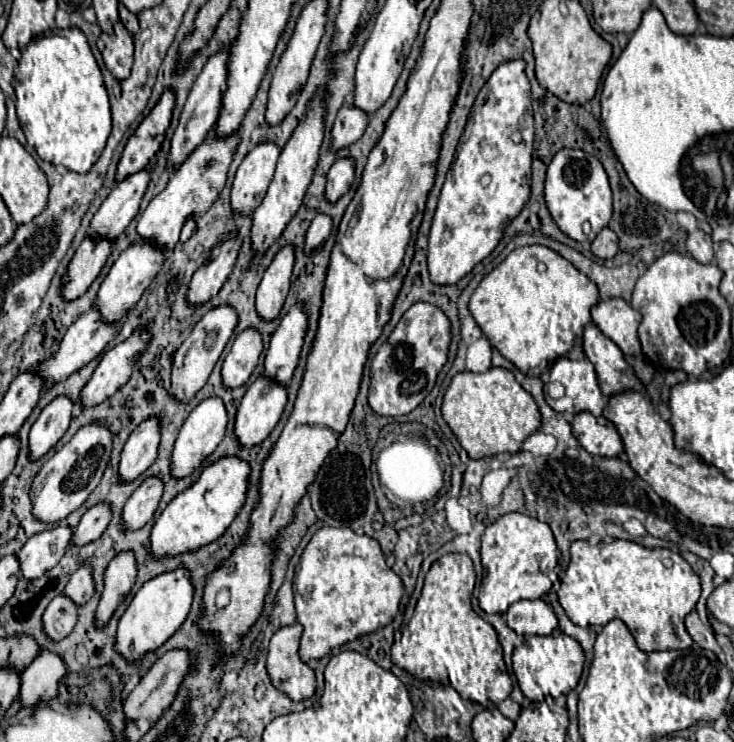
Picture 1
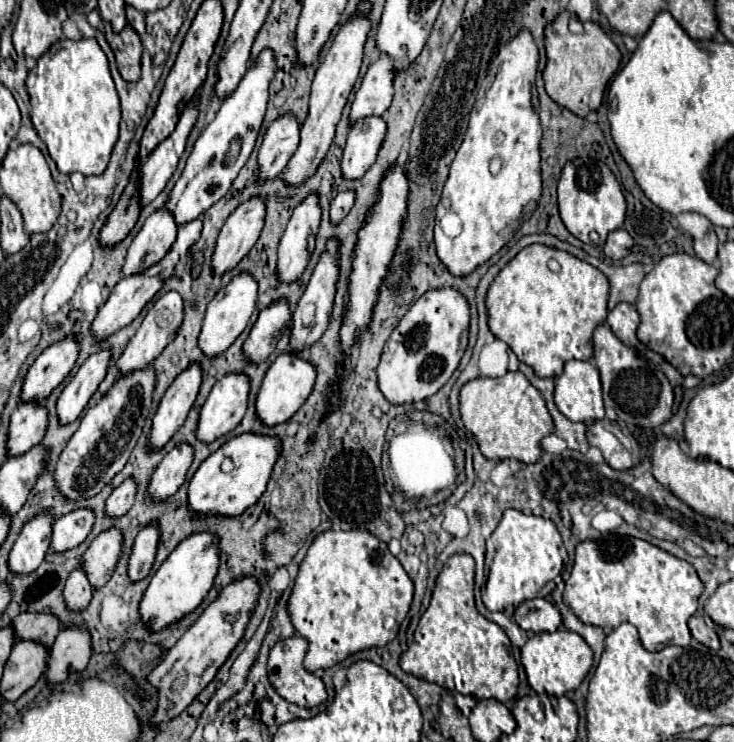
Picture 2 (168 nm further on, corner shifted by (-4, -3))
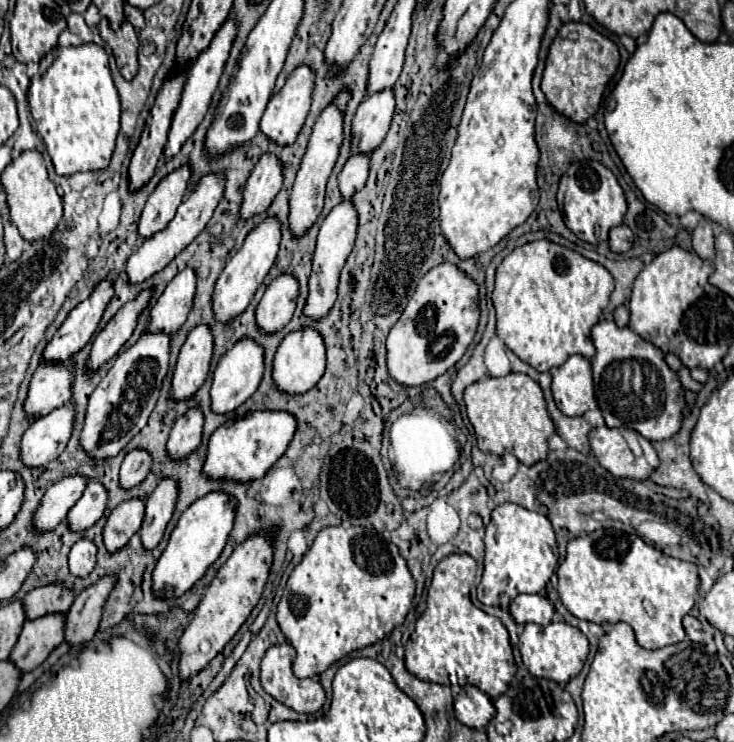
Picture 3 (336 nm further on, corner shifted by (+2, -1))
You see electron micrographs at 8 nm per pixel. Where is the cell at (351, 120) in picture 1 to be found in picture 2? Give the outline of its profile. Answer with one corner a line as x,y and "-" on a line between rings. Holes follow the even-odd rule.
379,55
375,63
369,65
363,83
359,91
355,93
355,101
351,105
351,115
349,121
355,125
355,121
363,117
381,117
393,97
393,71
391,71
391,61
387,55

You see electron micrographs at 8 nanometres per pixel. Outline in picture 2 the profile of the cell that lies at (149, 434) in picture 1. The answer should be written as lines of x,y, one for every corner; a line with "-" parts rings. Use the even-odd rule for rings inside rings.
191,365
167,389
151,423
151,431
149,431
151,451
163,449
167,441
179,431
191,405
195,403
199,385
201,385
201,369
197,365

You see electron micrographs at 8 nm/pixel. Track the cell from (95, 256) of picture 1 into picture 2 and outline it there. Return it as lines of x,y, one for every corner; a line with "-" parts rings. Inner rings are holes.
133,173
129,185
125,187
121,199
117,201
115,209
111,211
109,219
99,231
99,243
107,249
113,249
127,237
127,233
135,227
139,217
139,197
137,197
137,173

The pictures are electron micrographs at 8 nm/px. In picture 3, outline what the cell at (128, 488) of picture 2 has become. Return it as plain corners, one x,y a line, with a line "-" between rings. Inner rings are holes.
141,447
129,451
121,463
121,473
119,473
121,487
129,489
129,487
139,485
145,479
145,475
149,473
151,463
153,463
153,457
149,455
149,451
145,451

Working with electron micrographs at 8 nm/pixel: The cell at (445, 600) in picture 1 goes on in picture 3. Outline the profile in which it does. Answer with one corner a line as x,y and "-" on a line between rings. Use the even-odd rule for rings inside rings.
453,553
437,563
427,593
427,609
417,619
415,630
405,646
405,667
421,681
439,685
475,685
491,699
497,699
507,691
517,667
509,633
503,623
475,607
469,599
475,571
475,559
465,553

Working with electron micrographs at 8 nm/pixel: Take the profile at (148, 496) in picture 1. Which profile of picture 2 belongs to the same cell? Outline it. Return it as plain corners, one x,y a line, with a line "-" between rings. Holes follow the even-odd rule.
185,443
169,451
163,457
161,465
155,469
155,473
151,475
151,481
147,485
147,497
151,497
151,501
155,503
161,503
173,497
177,489
183,485
185,473
191,461
193,461
193,449

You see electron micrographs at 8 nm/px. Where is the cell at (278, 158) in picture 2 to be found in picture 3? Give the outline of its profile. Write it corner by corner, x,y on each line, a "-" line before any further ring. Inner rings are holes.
299,65
297,69
293,69
293,73
287,77
283,89
279,93
275,93
265,109
265,115
261,119
261,131
275,143
279,145
291,145
295,143
305,117
309,113
311,107
311,95
313,95
313,87
315,87
315,73
309,65

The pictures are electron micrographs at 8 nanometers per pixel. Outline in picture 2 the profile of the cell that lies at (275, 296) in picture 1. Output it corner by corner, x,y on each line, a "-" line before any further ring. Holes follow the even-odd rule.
309,195
289,219
289,225
281,237
277,253
277,273
279,281
297,281
309,261
309,255
315,247
315,235
319,229
321,209
317,195

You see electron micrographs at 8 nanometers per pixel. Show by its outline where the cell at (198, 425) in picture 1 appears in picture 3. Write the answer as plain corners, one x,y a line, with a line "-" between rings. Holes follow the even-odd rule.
243,337
239,339
217,363
217,369
213,373
213,387
211,387
211,407
215,413
229,413
235,411
243,401
247,401
259,387
265,371
265,357
263,347
251,339

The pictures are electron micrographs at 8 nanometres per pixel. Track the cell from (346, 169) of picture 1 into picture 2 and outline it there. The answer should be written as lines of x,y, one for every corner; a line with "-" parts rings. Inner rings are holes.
365,117
351,127
343,159
341,173
345,179
359,179
373,165
377,151
385,137
385,121
383,117

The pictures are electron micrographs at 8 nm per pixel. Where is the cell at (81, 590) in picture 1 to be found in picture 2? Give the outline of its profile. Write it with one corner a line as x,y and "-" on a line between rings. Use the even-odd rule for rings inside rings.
109,529
95,537
85,551
81,565
93,589
101,589
111,579
111,573
115,571
121,553
121,539
123,537
117,529

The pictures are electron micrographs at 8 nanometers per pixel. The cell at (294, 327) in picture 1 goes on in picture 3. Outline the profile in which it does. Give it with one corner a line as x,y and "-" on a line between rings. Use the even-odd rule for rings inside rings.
343,199
339,205
335,205
329,215
325,217
319,237
317,237
317,249
313,257
313,271
309,279
309,297
305,305
305,315
311,319
321,319
329,313
337,299
337,283
339,283
339,271
345,265
345,259
349,257
353,243
357,239
357,209
353,207
351,199

